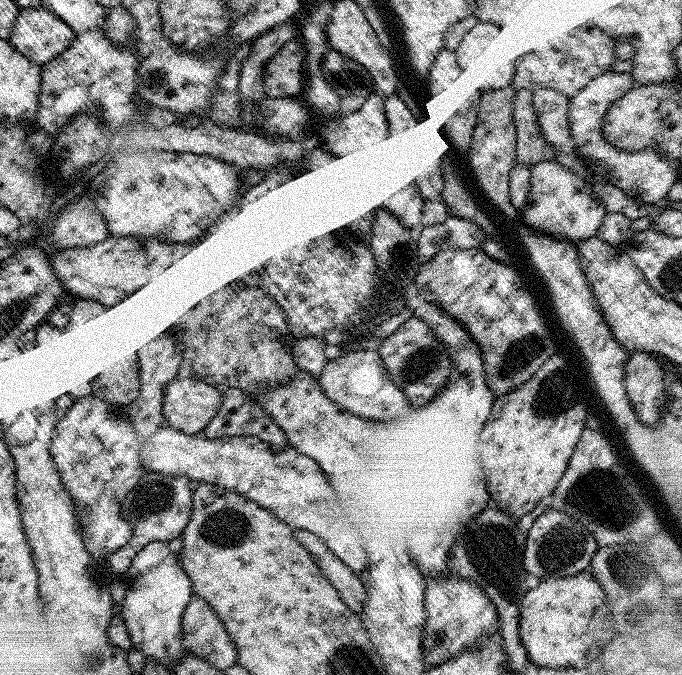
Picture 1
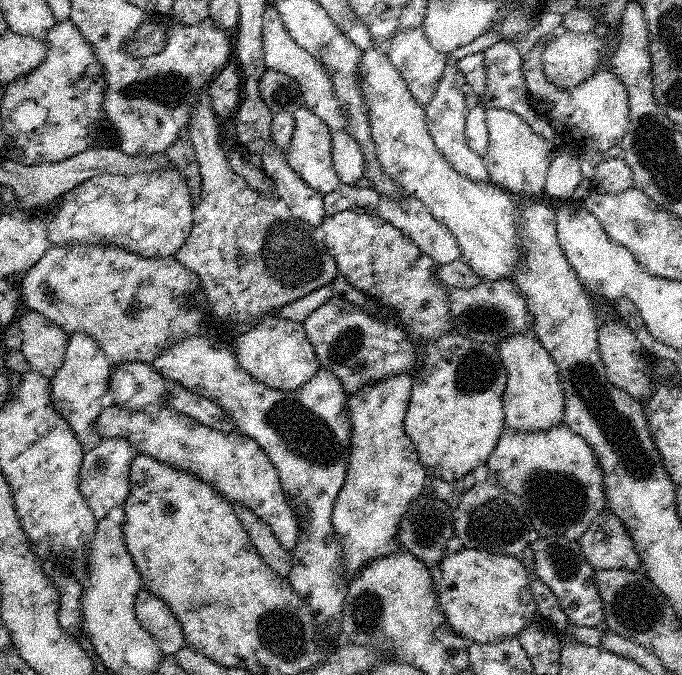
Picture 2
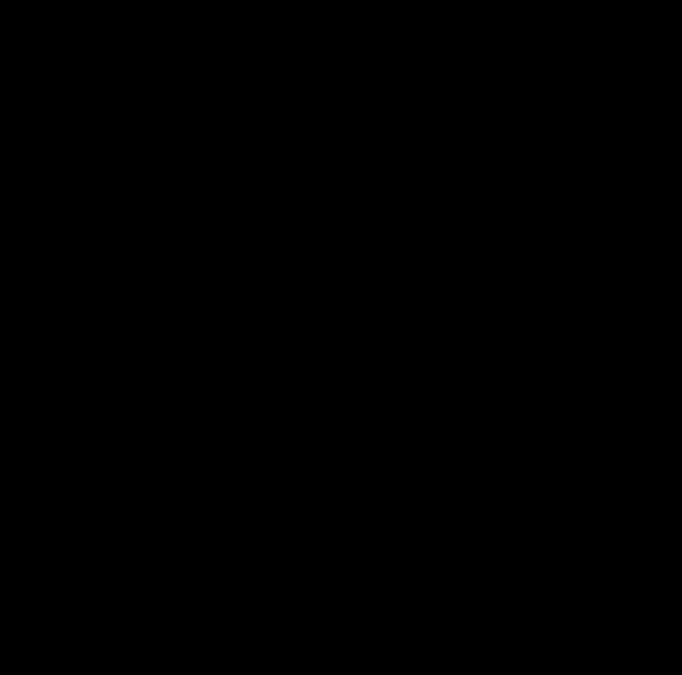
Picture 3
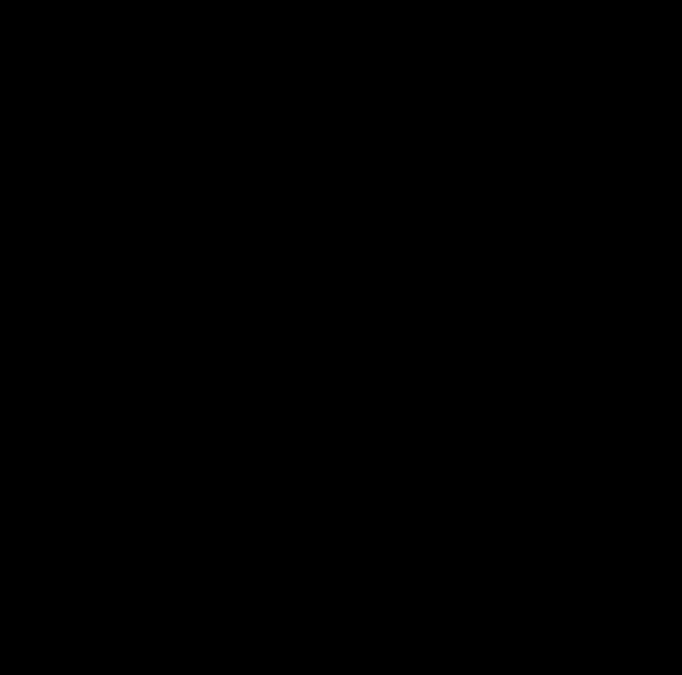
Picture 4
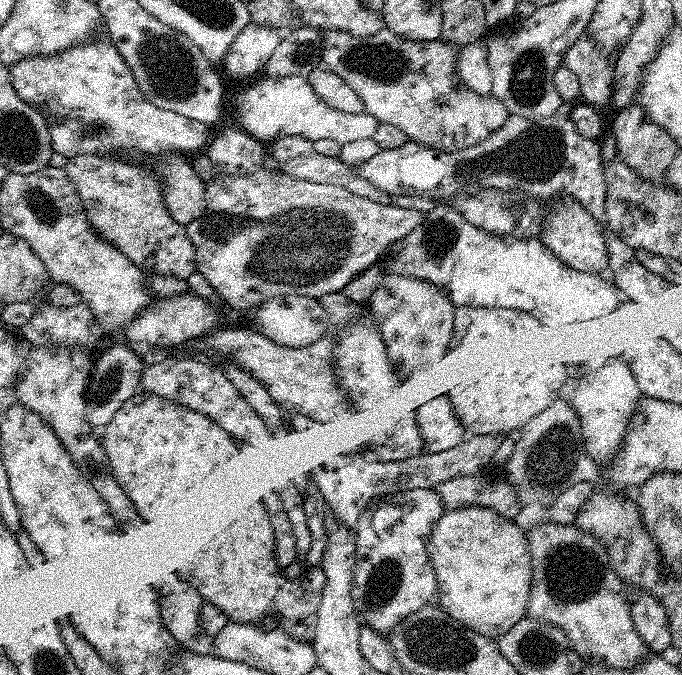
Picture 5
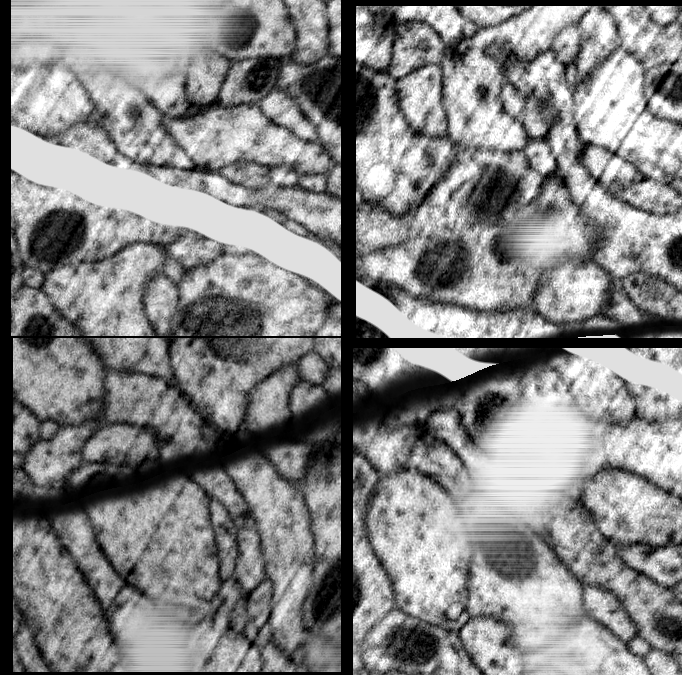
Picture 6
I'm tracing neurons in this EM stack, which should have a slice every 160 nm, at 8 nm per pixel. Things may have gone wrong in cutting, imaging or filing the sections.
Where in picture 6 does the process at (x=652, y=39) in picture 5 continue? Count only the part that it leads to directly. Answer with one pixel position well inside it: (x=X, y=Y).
(x=597, y=34)

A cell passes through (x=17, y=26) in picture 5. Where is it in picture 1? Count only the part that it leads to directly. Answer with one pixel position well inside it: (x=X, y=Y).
(x=36, y=35)

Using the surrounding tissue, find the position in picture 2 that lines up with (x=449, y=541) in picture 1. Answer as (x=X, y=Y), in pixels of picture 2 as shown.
(x=377, y=509)

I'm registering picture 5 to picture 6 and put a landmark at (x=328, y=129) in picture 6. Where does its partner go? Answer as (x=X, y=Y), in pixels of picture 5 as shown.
(x=380, y=98)

